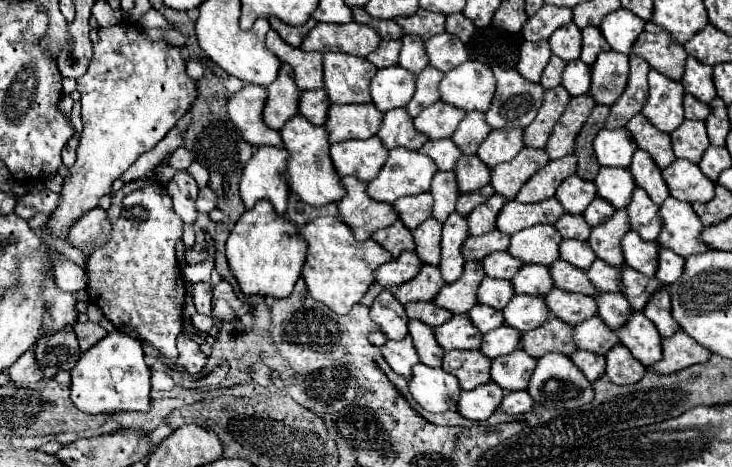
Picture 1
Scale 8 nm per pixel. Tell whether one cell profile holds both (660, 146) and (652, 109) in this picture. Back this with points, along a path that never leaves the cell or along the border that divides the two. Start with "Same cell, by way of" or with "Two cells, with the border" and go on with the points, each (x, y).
Two cells, with the border (641, 113), (657, 130), (659, 130), (659, 132), (669, 134)

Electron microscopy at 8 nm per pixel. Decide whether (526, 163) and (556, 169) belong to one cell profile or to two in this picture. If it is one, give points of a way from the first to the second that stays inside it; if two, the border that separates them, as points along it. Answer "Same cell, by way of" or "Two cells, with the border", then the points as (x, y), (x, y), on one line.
Two cells, with the border (515, 200), (525, 182), (550, 161)

